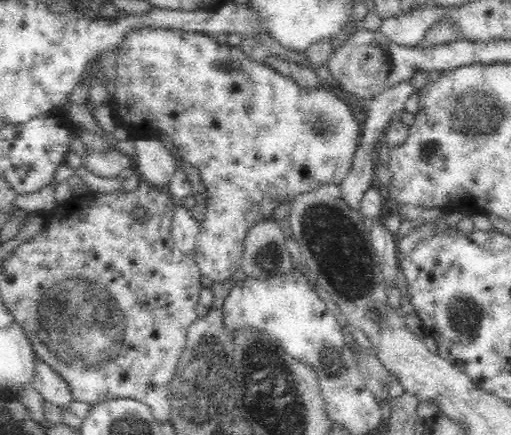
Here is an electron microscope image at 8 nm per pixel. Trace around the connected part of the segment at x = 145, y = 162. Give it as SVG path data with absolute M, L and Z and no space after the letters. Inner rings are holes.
M150 134L150 136L140 136L138 140L134 138L136 146L136 170L140 178L150 180L154 186L166 186L170 182L170 176L178 170L176 160L170 156L166 150L164 142Z

